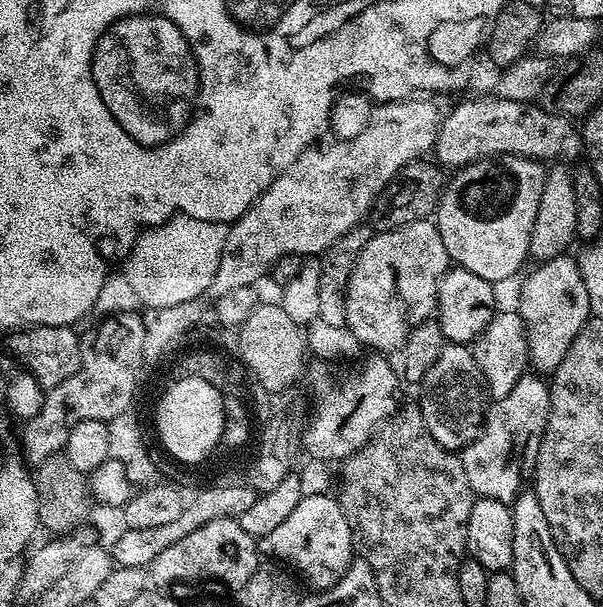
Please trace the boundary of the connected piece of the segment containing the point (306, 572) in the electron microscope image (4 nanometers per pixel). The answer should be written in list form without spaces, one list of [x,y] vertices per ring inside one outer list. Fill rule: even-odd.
[[[330,494],[303,496],[296,510],[292,510],[292,514],[288,514],[288,518],[272,530],[272,534],[261,537],[260,548],[267,557],[300,574],[301,579],[306,579],[314,590],[330,588],[340,582],[356,556],[354,539],[348,530],[348,518],[344,518],[344,510]]]

